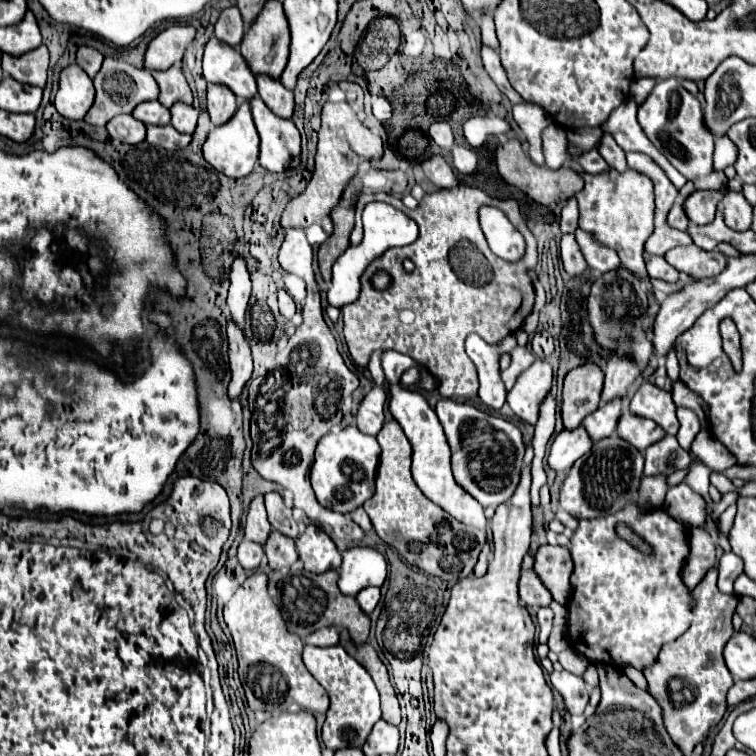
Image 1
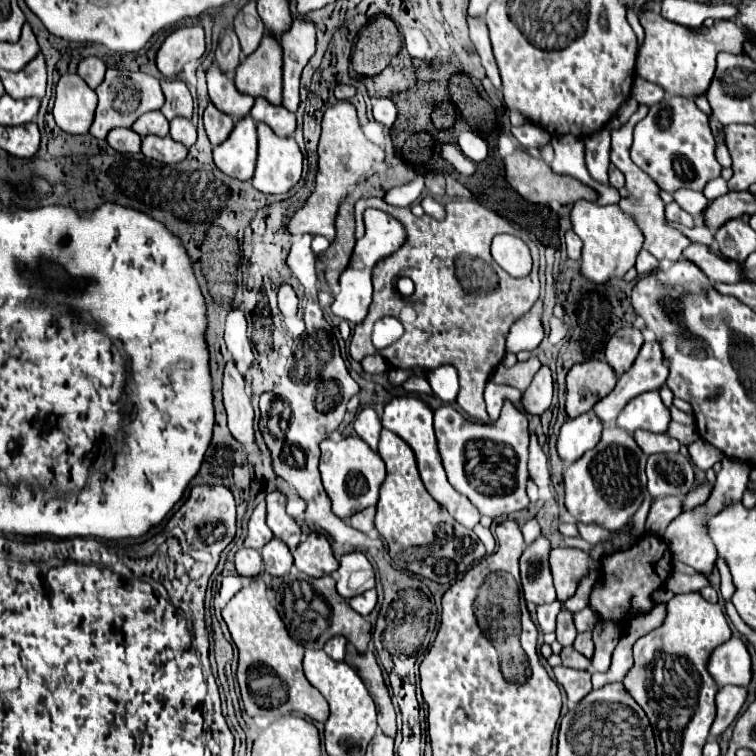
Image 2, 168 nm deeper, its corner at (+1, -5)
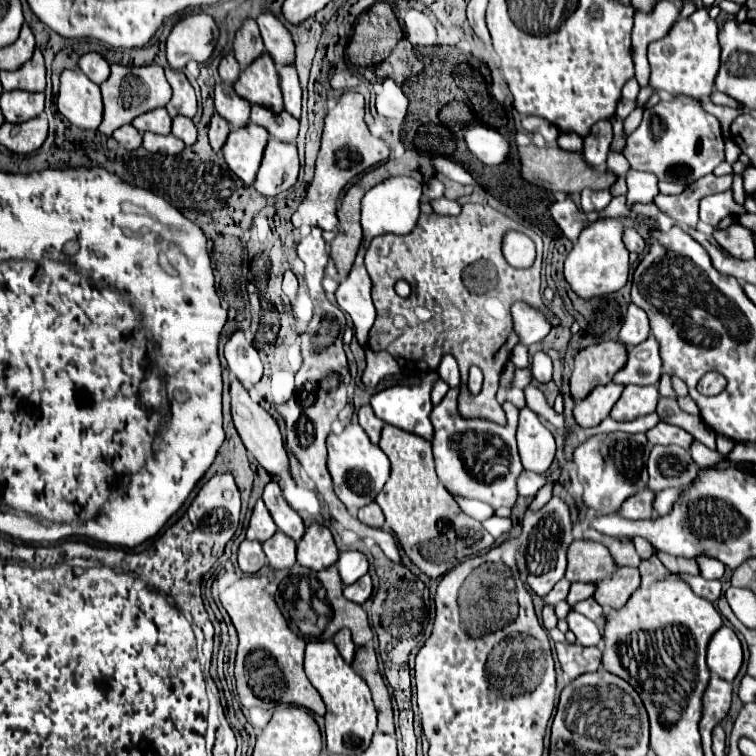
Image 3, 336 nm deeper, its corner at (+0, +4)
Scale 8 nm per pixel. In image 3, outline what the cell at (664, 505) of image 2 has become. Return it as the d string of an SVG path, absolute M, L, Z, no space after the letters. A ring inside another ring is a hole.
M643 490L631 498L627 498L627 502L621 506L619 514L623 518L629 520L647 520L647 518L657 518L655 510L653 510L653 502L655 502L655 492L653 490Z

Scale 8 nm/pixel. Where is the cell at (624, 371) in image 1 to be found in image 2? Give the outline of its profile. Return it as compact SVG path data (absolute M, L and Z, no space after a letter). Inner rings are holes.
M622 327L612 335L612 339L606 345L606 363L614 367L616 375L622 375L626 367L634 361L634 355L638 355L640 347L644 343L644 337L640 329L636 327Z

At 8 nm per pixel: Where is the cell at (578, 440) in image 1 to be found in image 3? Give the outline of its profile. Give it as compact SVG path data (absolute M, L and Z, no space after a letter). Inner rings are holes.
M609 382L605 386L597 386L587 398L583 398L575 404L575 410L573 410L575 422L581 428L599 426L609 416L611 408L619 400L621 392L623 392L623 386L613 384L613 382Z

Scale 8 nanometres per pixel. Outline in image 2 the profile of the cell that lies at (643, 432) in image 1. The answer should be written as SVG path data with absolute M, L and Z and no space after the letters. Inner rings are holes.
M636 431L634 439L646 455L652 455L652 453L678 453L680 451L680 443L672 437L668 437L668 435Z

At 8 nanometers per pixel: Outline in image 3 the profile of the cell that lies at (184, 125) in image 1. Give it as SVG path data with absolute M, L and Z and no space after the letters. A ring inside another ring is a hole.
M175 116L173 118L173 130L171 132L173 132L173 136L181 138L187 146L193 144L195 138L197 138L197 128L195 128L193 120L187 118L187 116Z

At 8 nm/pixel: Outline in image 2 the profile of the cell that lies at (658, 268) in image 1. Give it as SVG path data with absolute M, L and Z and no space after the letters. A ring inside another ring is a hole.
M642 249L642 251L638 253L638 259L636 259L638 275L648 275L648 273L652 273L656 267L658 267L658 261L654 259L654 255L650 255L648 251Z

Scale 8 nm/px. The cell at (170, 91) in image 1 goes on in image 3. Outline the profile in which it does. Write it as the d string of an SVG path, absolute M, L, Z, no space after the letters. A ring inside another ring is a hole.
M167 68L167 70L165 70L165 76L167 76L167 82L169 82L171 88L173 88L173 96L171 96L169 104L165 106L167 112L169 112L169 116L183 114L183 116L193 118L195 112L197 112L197 98L195 98L193 86L191 86L189 80L185 78L185 74L179 72L179 70Z

